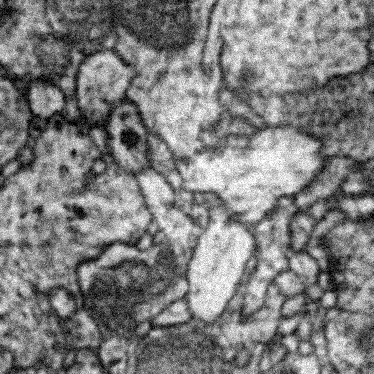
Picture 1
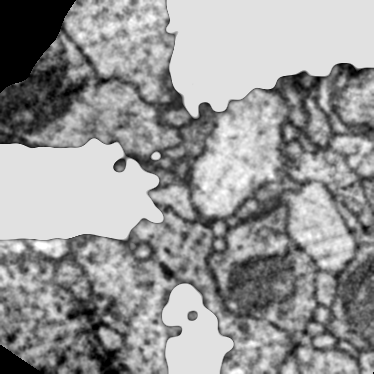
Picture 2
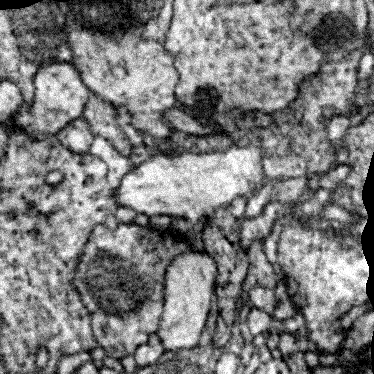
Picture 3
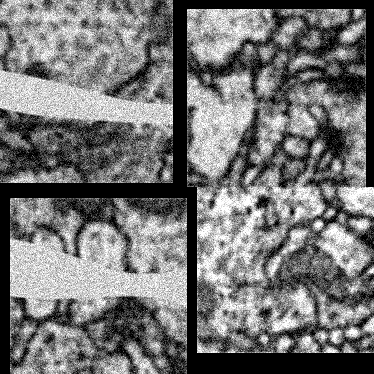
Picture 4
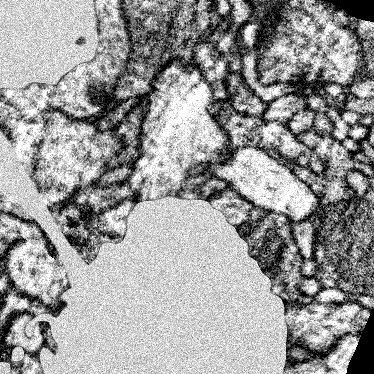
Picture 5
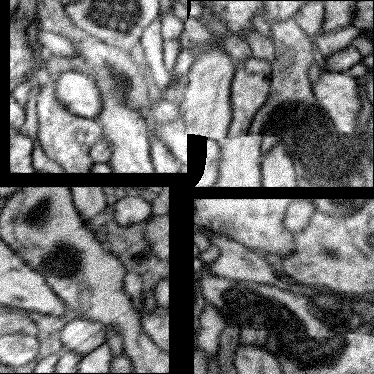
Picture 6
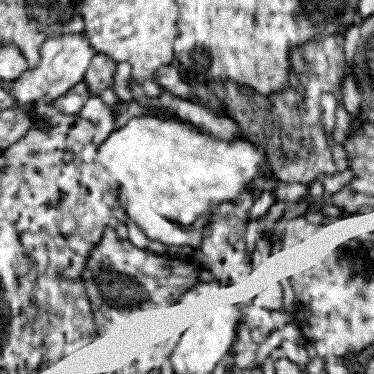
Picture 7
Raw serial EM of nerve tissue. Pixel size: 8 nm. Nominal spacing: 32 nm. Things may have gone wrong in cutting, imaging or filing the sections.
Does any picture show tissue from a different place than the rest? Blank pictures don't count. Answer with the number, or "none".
6

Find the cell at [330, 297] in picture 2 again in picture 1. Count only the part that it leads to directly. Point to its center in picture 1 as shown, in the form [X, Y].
[175, 314]

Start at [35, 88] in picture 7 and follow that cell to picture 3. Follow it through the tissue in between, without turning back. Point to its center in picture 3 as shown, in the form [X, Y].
[61, 94]

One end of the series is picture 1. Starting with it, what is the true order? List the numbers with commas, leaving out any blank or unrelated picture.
1, 5, 4, 2, 3, 7

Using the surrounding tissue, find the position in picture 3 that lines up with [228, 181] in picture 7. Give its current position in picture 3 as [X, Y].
[222, 185]

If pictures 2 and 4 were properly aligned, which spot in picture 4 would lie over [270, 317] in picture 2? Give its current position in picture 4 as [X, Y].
[319, 299]

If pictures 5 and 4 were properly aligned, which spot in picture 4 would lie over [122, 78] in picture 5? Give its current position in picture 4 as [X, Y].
[54, 129]

